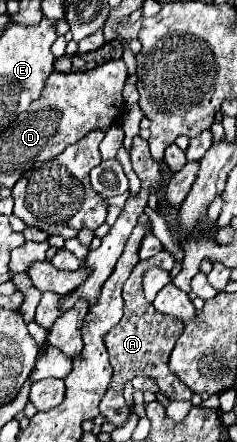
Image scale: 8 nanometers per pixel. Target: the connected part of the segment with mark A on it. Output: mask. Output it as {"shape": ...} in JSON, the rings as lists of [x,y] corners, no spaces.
{"shape":[[[162,251],[160,255],[155,255],[152,259],[140,261],[134,267],[130,279],[124,283],[124,317],[104,337],[104,345],[106,345],[106,351],[110,355],[110,365],[114,367],[114,375],[112,375],[110,387],[108,387],[108,391],[106,391],[106,395],[104,395],[102,403],[100,403],[100,413],[110,423],[122,423],[122,421],[128,419],[126,417],[128,407],[126,407],[122,391],[124,391],[126,381],[134,379],[136,375],[152,377],[158,383],[160,393],[166,395],[172,401],[176,401],[176,399],[186,401],[186,399],[192,397],[192,391],[186,385],[182,385],[182,381],[168,369],[168,355],[170,355],[174,343],[178,341],[178,337],[182,335],[184,323],[178,321],[176,317],[166,317],[164,313],[158,313],[154,309],[154,305],[146,301],[144,291],[142,291],[142,275],[144,275],[144,271],[148,271],[152,267],[172,269],[173,265],[174,257],[168,255],[166,251]]]}

